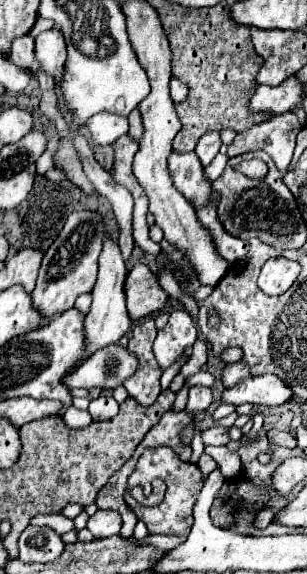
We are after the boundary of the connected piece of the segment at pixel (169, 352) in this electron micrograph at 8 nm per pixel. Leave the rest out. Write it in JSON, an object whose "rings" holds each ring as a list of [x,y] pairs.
{"rings":[[[173,310],[167,326],[159,330],[153,352],[159,366],[171,366],[187,346],[197,340],[197,324],[187,314],[187,310]]]}

